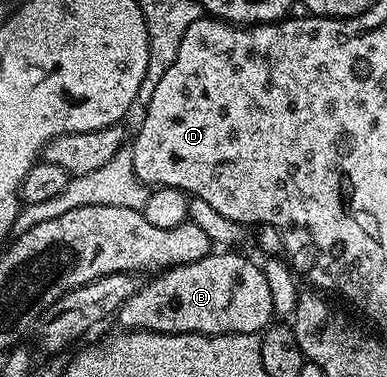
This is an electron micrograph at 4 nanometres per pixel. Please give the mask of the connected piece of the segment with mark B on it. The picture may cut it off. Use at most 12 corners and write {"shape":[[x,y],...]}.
{"shape":[[232,251],[156,273],[119,326],[256,335],[273,322],[264,268]]}

